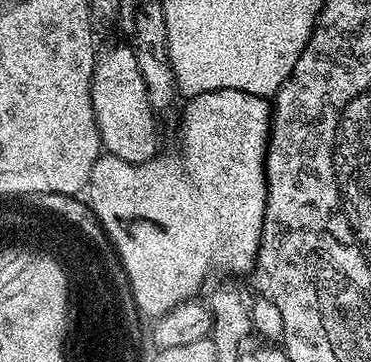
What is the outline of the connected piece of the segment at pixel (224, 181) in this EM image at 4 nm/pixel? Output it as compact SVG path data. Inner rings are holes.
M224 88L220 91L210 91L203 95L191 97L182 110L182 127L178 130L178 154L159 153L146 162L129 162L109 156L99 156L90 173L88 183L88 205L98 218L99 224L110 239L115 253L126 272L130 282L131 294L135 304L143 315L150 320L157 320L176 308L184 300L194 300L199 297L198 289L209 280L213 274L246 274L255 269L260 248L260 236L264 228L264 212L266 211L266 143L270 141L270 120L272 106L269 101L255 94L240 92L236 88Z

